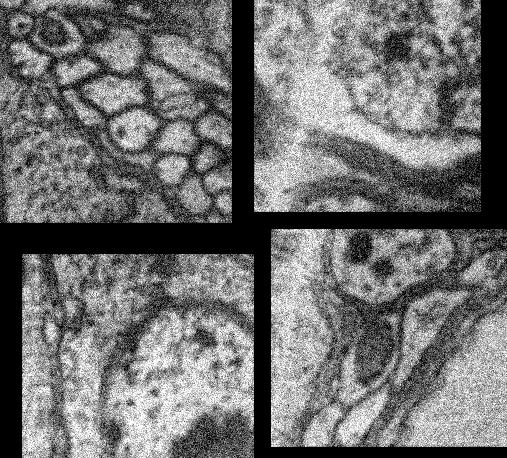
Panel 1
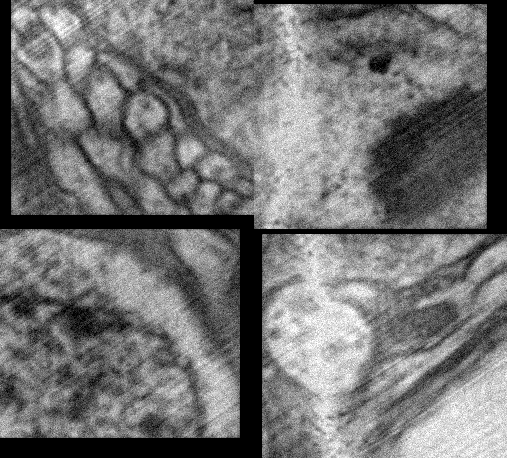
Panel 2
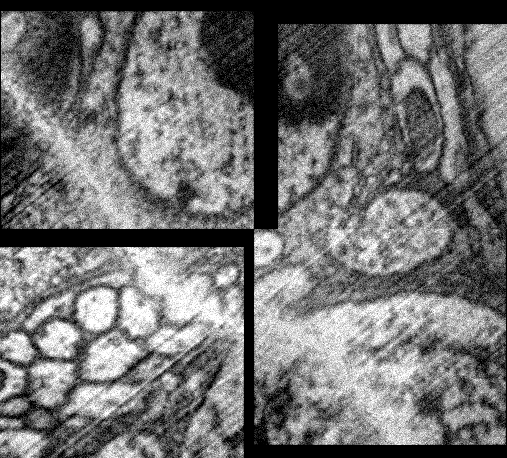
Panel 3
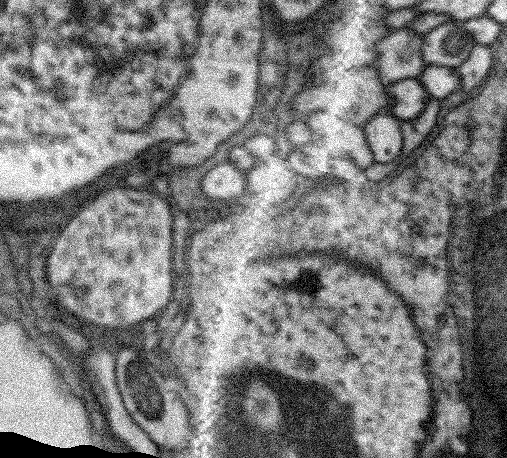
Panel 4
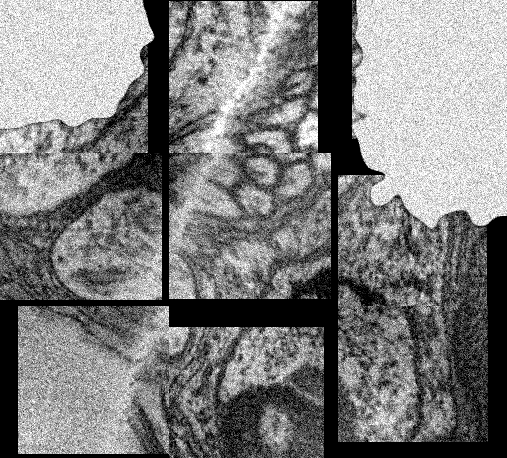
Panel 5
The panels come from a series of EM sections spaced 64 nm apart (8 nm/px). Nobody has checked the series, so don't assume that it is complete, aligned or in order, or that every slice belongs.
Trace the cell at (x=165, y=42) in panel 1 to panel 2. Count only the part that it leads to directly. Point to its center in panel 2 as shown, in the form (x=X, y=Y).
(x=72, y=173)

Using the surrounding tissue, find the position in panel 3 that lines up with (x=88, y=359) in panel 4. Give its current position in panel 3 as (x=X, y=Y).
(x=462, y=167)

